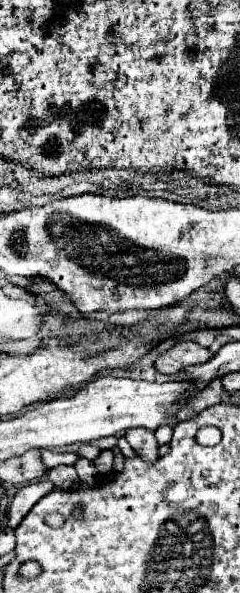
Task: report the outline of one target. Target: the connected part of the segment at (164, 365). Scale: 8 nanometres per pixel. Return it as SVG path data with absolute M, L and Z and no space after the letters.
M179 340L169 350L159 354L159 358L155 360L155 370L173 376L189 366L205 364L211 356L211 350L199 346L195 340Z

